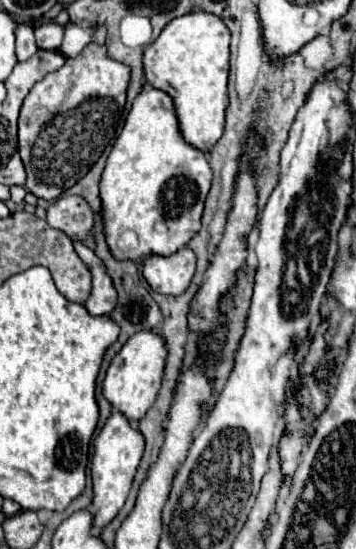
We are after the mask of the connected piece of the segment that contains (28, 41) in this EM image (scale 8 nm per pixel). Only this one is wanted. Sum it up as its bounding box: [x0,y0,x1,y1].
[17,23,37,61]

